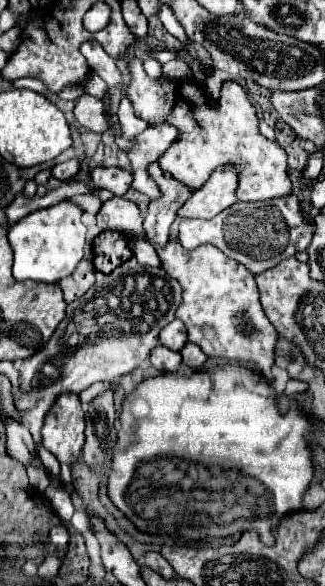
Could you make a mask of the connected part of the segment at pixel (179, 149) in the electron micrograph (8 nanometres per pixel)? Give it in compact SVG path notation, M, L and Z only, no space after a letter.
M133 59L129 97L135 105L137 115L147 119L151 125L169 119L169 123L177 123L177 127L181 127L177 143L169 147L169 151L161 157L159 165L175 179L181 179L181 183L185 183L187 187L201 187L217 165L237 163L239 201L269 201L293 193L293 183L287 175L287 153L281 145L267 141L259 133L255 107L247 99L247 93L241 85L233 81L223 83L219 107L213 107L209 97L193 81L151 81L143 69L141 59Z

